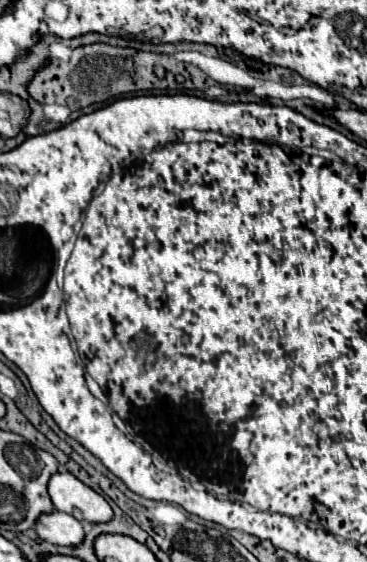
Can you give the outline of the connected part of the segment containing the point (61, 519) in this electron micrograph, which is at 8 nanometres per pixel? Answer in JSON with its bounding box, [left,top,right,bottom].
[35,510,85,546]

